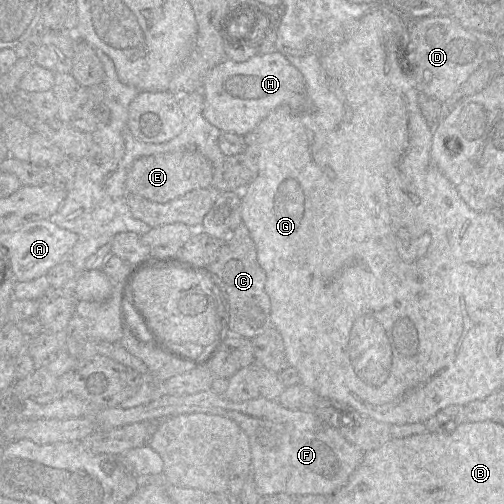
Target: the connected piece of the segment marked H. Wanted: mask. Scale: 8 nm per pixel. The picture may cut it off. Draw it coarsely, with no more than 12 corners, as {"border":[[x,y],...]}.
{"border":[[277,51],[205,76],[205,119],[254,131],[279,106],[308,108],[303,75]]}

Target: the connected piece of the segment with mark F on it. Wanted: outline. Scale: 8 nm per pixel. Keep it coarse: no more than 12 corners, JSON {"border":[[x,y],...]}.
{"border":[[211,389],[95,412],[96,430],[190,413],[248,435],[260,496],[332,496],[364,452],[314,412]]}

